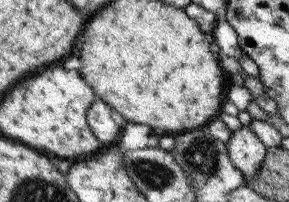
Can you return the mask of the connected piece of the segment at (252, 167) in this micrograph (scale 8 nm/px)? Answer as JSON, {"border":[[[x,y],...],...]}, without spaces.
{"border":[[[241,125],[237,130],[231,131],[228,141],[226,142],[226,151],[229,160],[235,165],[235,168],[239,169],[242,176],[254,177],[254,174],[258,171],[258,168],[263,163],[263,156],[265,156],[266,146],[249,130],[248,126]]]}

